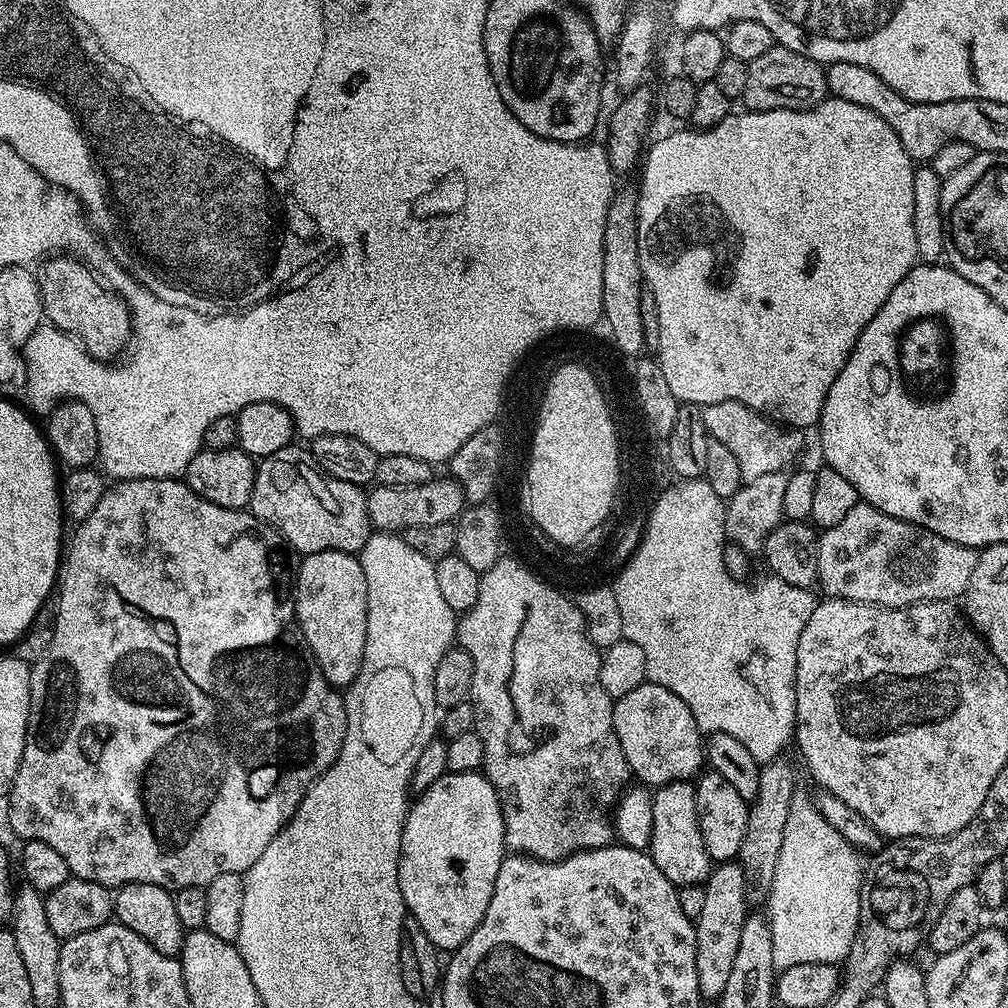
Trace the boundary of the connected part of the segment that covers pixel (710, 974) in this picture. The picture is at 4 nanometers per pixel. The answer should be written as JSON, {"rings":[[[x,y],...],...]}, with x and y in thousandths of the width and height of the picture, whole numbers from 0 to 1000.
{"rings":[[[733,856],[710,857],[696,878],[700,895],[696,907],[689,913],[690,953],[692,954],[692,978],[699,993],[713,993],[724,971],[728,949],[732,947],[732,931],[736,931],[736,919],[744,907],[740,891],[740,875],[736,871]]]}

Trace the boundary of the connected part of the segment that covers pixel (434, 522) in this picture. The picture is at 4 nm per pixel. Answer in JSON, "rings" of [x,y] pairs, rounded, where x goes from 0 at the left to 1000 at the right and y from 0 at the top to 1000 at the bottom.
{"rings":[[[430,474],[427,478],[392,484],[391,482],[373,482],[364,489],[365,509],[370,525],[375,528],[392,528],[399,530],[411,522],[435,522],[449,519],[462,503],[460,488],[448,474],[437,476]]]}

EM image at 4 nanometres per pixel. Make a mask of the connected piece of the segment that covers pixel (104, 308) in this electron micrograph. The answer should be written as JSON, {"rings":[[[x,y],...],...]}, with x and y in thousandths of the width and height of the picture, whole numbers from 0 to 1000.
{"rings":[[[56,252],[45,257],[40,264],[38,277],[47,320],[78,338],[92,357],[114,358],[131,336],[131,312],[126,300],[74,253]]]}

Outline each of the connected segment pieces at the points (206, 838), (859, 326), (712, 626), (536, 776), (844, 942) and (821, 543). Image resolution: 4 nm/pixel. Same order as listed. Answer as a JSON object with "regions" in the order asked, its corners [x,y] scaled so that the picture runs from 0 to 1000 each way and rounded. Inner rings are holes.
{"regions":[[[[179,474],[116,476],[110,482],[104,483],[101,498],[97,498],[97,502],[93,502],[89,514],[78,517],[74,524],[75,529],[72,530],[68,540],[66,537],[65,551],[62,556],[62,570],[58,575],[60,596],[56,599],[56,619],[51,620],[50,645],[46,645],[46,649],[37,659],[31,660],[28,723],[22,744],[22,756],[18,760],[18,768],[6,791],[8,817],[12,820],[13,827],[20,829],[21,834],[41,833],[47,835],[65,854],[65,859],[71,869],[81,871],[85,875],[97,875],[112,883],[119,881],[122,877],[132,877],[133,875],[149,875],[153,879],[161,879],[168,883],[185,879],[200,881],[208,875],[212,875],[212,871],[216,871],[216,867],[228,867],[229,865],[241,867],[248,859],[252,859],[252,855],[256,855],[256,851],[260,851],[264,839],[268,839],[268,835],[272,835],[274,828],[286,818],[286,813],[296,804],[300,792],[306,786],[306,781],[329,759],[331,752],[335,752],[337,741],[343,732],[343,720],[345,719],[345,699],[341,697],[340,689],[330,683],[319,669],[319,665],[294,616],[292,567],[289,563],[286,564],[287,549],[284,547],[282,535],[268,521],[261,520],[255,512],[250,511],[249,507],[241,504],[216,502],[212,498],[192,490],[192,486],[188,486],[188,482]]],[[[818,97],[814,103],[801,107],[799,111],[777,107],[763,111],[738,109],[735,112],[735,115],[723,113],[719,119],[712,121],[707,127],[686,129],[687,131],[667,131],[664,135],[657,136],[648,147],[646,144],[637,159],[639,172],[635,175],[631,195],[631,223],[633,224],[631,239],[633,240],[633,256],[637,264],[641,288],[649,296],[653,308],[653,331],[655,332],[653,360],[661,373],[665,387],[672,397],[680,402],[697,403],[731,397],[732,400],[761,413],[763,417],[771,418],[787,427],[799,427],[798,425],[804,424],[805,421],[806,424],[813,422],[813,412],[819,399],[819,391],[823,391],[823,383],[827,383],[827,375],[831,375],[835,363],[839,363],[841,352],[847,347],[855,327],[859,327],[863,315],[867,315],[867,312],[871,312],[871,308],[875,308],[875,300],[879,300],[879,296],[883,296],[883,288],[887,288],[887,284],[891,284],[891,280],[895,280],[895,276],[899,276],[901,269],[908,266],[911,261],[909,241],[907,240],[907,160],[904,155],[899,153],[895,141],[891,141],[891,133],[887,133],[887,129],[883,129],[883,125],[879,125],[879,121],[875,117],[871,117],[871,113],[867,113],[855,105],[847,105],[847,101]]],[[[675,476],[666,481],[655,496],[650,511],[645,511],[636,538],[631,542],[631,548],[613,567],[609,575],[614,608],[617,611],[618,634],[629,637],[629,641],[641,649],[641,669],[643,675],[653,681],[661,681],[661,685],[669,685],[681,700],[685,700],[685,708],[688,708],[688,716],[694,721],[695,727],[705,728],[715,726],[724,728],[748,748],[755,756],[771,753],[781,738],[785,739],[790,725],[790,658],[792,657],[792,633],[796,633],[796,625],[800,625],[800,617],[804,617],[804,609],[808,609],[812,598],[809,586],[784,581],[784,577],[776,577],[771,571],[763,570],[762,575],[754,575],[751,579],[724,573],[720,569],[720,558],[716,558],[716,550],[720,539],[718,527],[718,500],[708,486],[704,486],[701,476]]],[[[496,555],[486,562],[476,572],[474,581],[474,597],[466,601],[466,605],[455,612],[452,620],[452,635],[455,642],[466,649],[470,655],[470,677],[466,697],[472,702],[471,726],[478,732],[478,740],[482,740],[479,767],[486,777],[492,781],[492,787],[500,809],[500,840],[505,846],[526,849],[534,853],[559,853],[570,845],[580,845],[582,841],[601,841],[609,833],[609,813],[605,807],[612,797],[613,791],[624,781],[625,767],[621,748],[617,748],[617,736],[613,736],[613,728],[609,728],[608,693],[597,685],[595,676],[596,644],[579,635],[575,631],[574,611],[563,603],[563,599],[556,595],[551,588],[544,587],[532,576],[524,577],[523,563],[517,563],[512,559]],[[518,580],[522,595],[518,598],[508,595],[508,587]]],[[[797,788],[786,792],[780,823],[776,827],[776,843],[772,846],[772,859],[768,863],[768,879],[760,894],[760,912],[768,942],[768,958],[777,962],[796,958],[796,954],[819,954],[832,957],[840,953],[843,938],[851,932],[853,923],[853,882],[855,880],[854,846],[845,840],[819,812],[809,797]]],[[[856,498],[849,500],[847,506],[843,506],[843,510],[839,510],[839,514],[835,514],[835,518],[831,518],[831,522],[823,522],[816,525],[812,532],[812,569],[813,570],[813,582],[817,582],[822,592],[830,595],[846,595],[852,599],[869,599],[872,603],[898,603],[904,599],[914,599],[920,595],[943,595],[955,592],[958,581],[962,577],[962,569],[966,569],[966,562],[968,561],[969,545],[959,544],[950,538],[942,538],[938,534],[935,534],[931,530],[927,530],[923,526],[919,526],[910,520],[904,520],[898,516],[887,514],[883,510],[879,510],[875,506],[871,506],[867,502]]]]}

